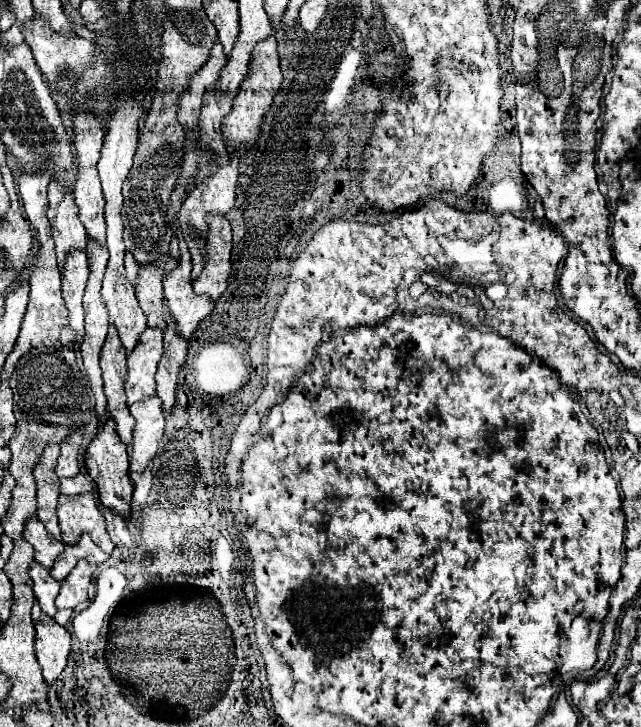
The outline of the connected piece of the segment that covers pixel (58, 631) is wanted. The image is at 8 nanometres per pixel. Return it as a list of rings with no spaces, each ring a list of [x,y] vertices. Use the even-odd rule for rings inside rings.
[[[40,606],[32,608],[32,620],[36,626],[36,660],[42,666],[42,676],[48,684],[54,684],[68,662],[68,630],[48,618]]]

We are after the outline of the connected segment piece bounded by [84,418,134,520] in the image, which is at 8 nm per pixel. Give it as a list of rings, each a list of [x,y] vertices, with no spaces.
[[[108,418],[108,422],[98,430],[96,438],[90,442],[90,446],[86,450],[84,460],[86,460],[88,474],[98,484],[98,492],[100,492],[102,506],[106,506],[108,510],[116,512],[124,520],[128,520],[130,518],[130,502],[132,502],[134,484],[132,484],[130,476],[128,476],[128,454],[126,454],[124,444],[120,444],[120,438],[114,432],[112,418]]]

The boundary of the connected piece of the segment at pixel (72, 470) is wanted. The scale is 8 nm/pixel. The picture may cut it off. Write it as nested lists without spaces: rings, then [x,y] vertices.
[[[74,432],[60,444],[60,456],[58,456],[58,466],[56,474],[58,478],[70,478],[76,476],[82,468],[80,464],[80,444],[82,444],[82,434]]]

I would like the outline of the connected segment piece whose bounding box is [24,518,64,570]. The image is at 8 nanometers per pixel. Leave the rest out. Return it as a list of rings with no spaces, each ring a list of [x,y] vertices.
[[[32,520],[26,524],[24,530],[26,540],[34,546],[34,558],[40,566],[44,566],[46,570],[52,570],[54,560],[58,558],[58,554],[64,550],[64,544],[58,542],[54,536],[50,536],[44,528],[44,524],[40,524],[40,520]]]

